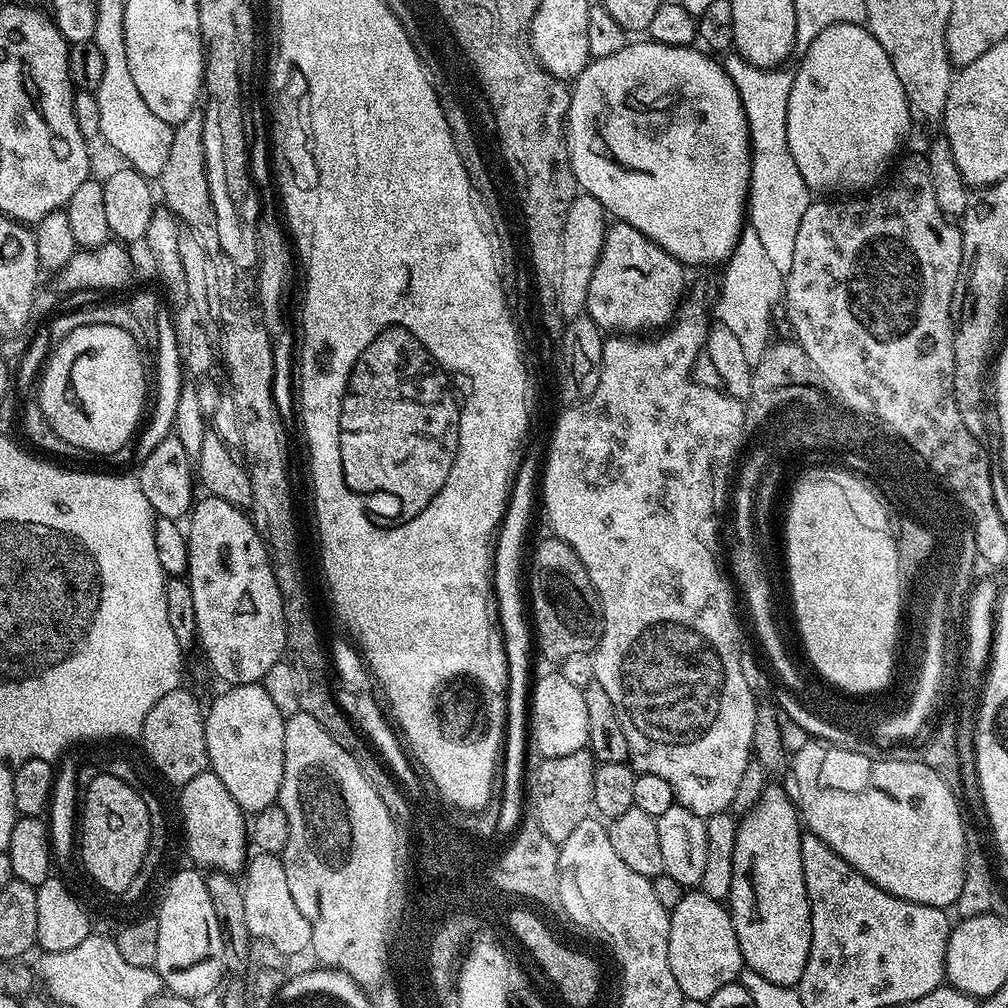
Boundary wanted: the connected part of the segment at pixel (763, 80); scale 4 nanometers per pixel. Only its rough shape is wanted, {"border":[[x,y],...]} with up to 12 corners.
{"border":[[723,57],[752,154],[746,220],[787,274],[814,200],[790,154],[793,73]]}

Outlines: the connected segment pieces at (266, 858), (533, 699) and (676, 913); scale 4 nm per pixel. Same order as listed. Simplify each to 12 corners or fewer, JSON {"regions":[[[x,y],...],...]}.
{"regions":[[[255,853],[242,872],[249,937],[292,956],[310,926],[280,856]],[[559,671],[530,688],[530,742],[549,760],[588,746],[582,689]],[[699,890],[670,909],[668,953],[685,1000],[746,968],[731,912]]]}

